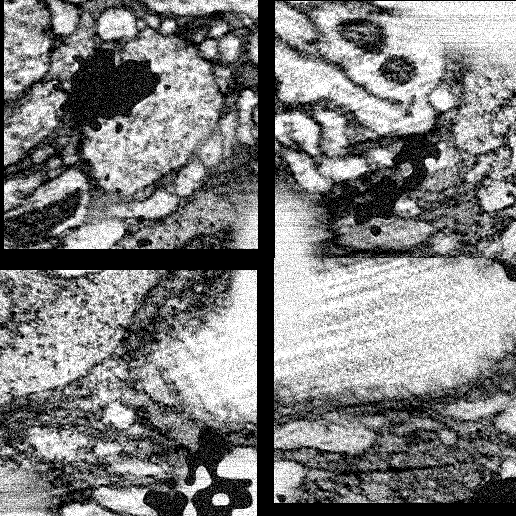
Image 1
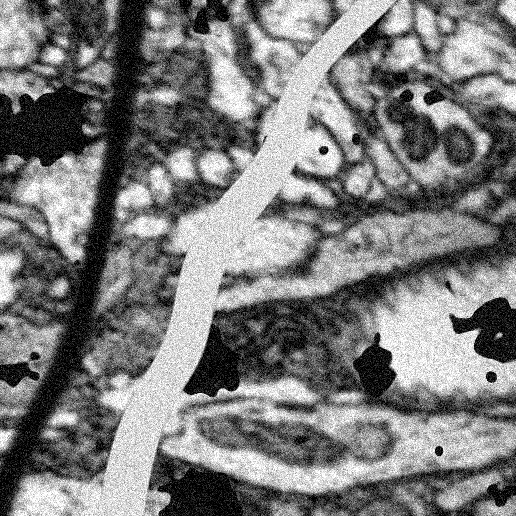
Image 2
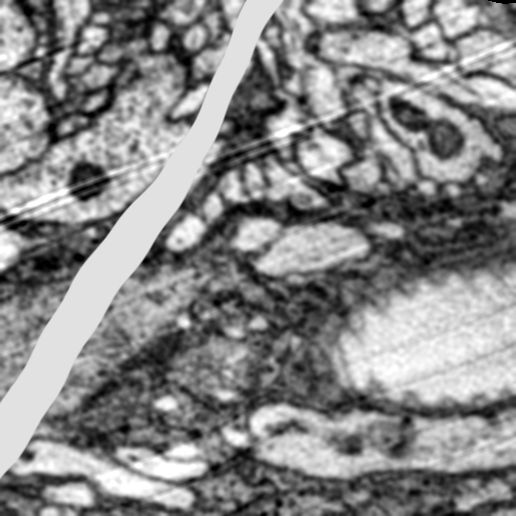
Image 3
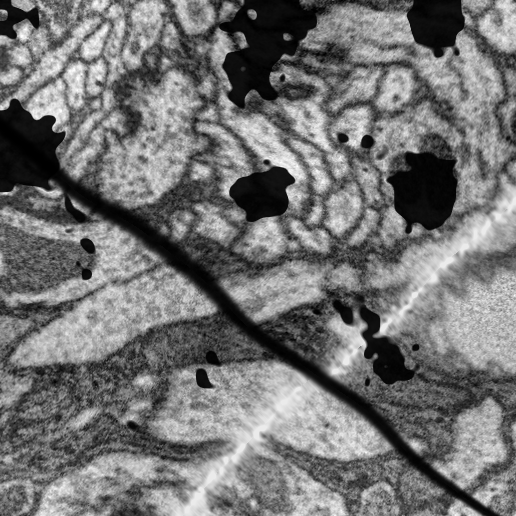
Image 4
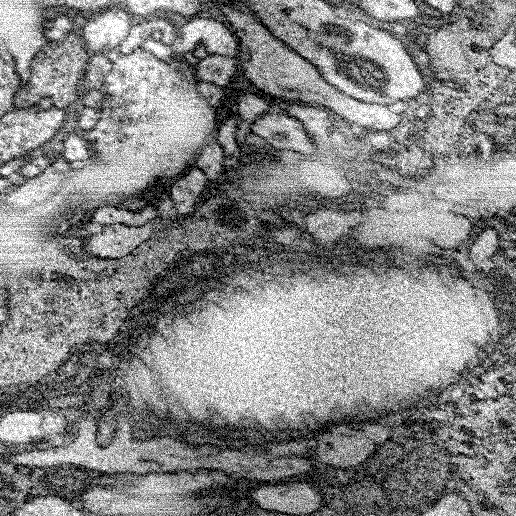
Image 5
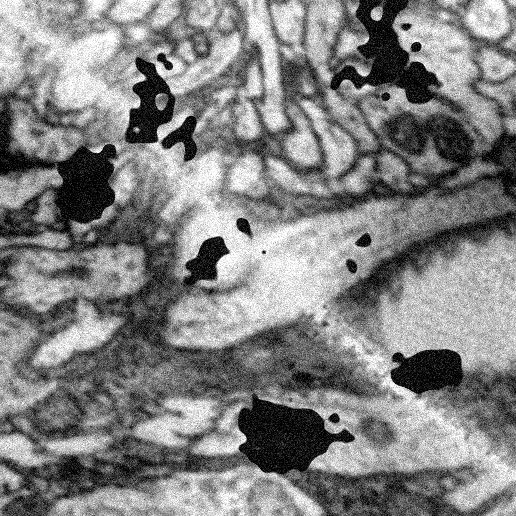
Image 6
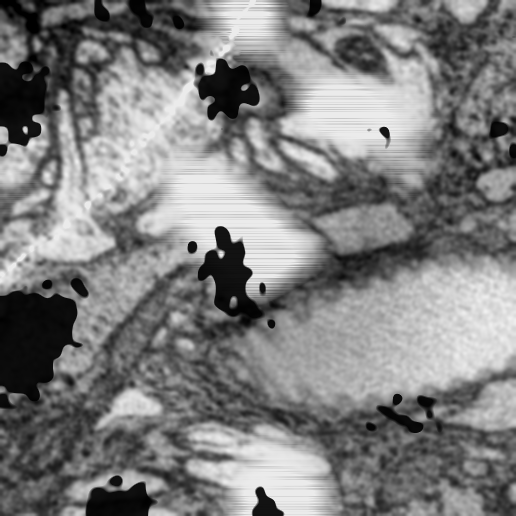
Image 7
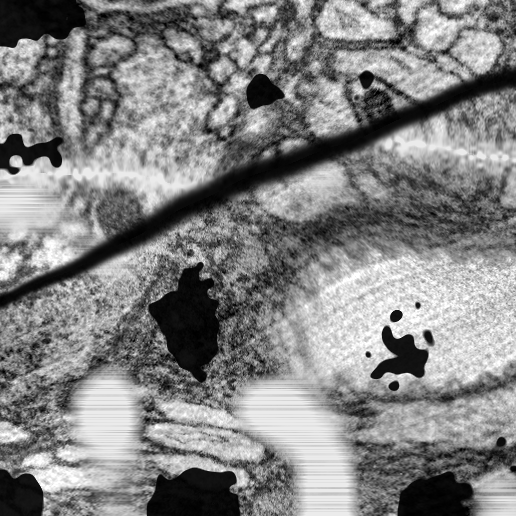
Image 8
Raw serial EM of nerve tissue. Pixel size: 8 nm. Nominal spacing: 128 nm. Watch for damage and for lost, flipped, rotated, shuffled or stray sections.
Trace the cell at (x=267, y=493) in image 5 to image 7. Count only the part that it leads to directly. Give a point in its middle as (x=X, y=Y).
(x=231, y=474)

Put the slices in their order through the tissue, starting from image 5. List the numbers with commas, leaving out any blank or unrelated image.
5, 1, 7, 8, 3, 2, 6, 4

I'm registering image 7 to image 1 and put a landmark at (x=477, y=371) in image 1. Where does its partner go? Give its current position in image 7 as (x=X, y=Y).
(x=479, y=372)

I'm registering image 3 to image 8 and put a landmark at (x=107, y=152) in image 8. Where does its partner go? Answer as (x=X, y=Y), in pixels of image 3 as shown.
(x=94, y=120)

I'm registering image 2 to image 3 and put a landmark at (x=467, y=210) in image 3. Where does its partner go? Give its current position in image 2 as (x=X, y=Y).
(x=439, y=202)

